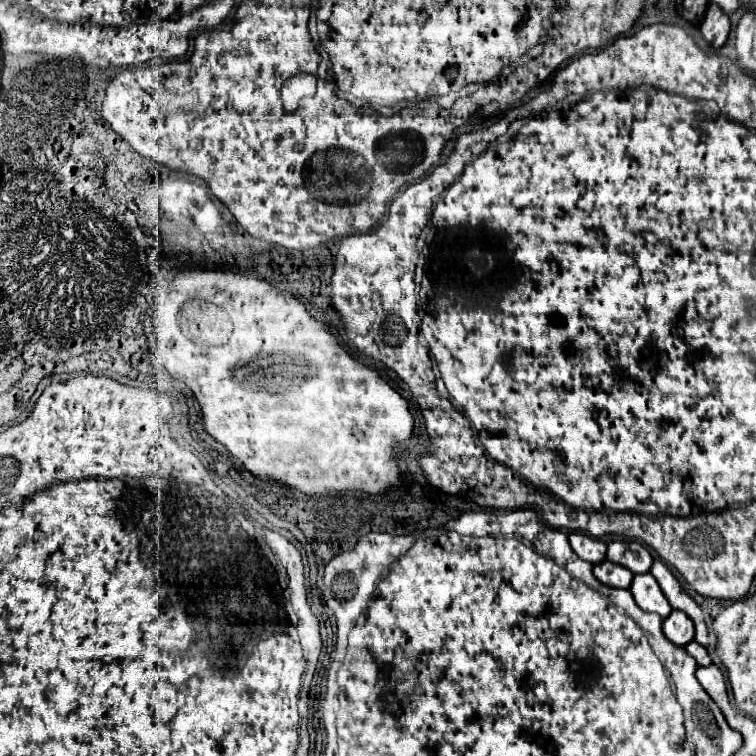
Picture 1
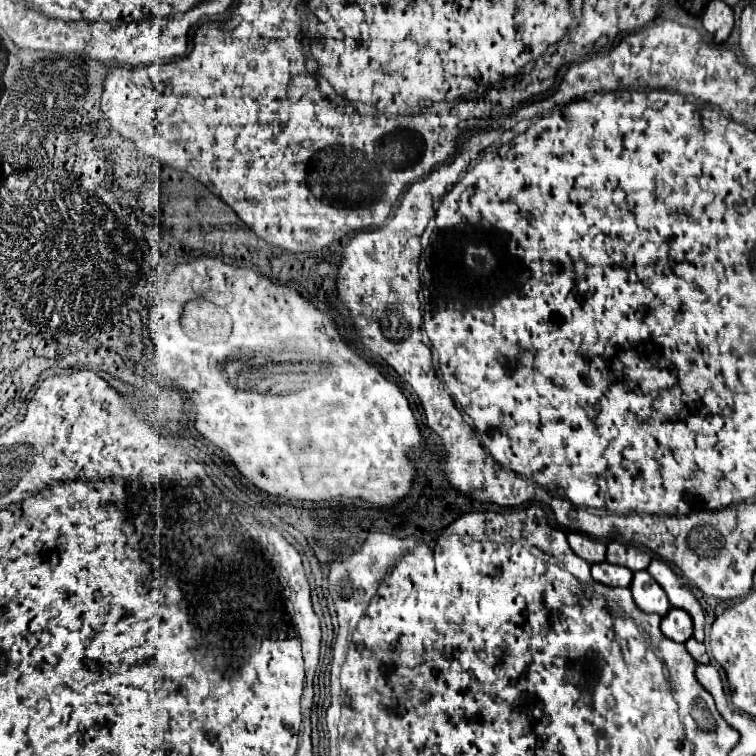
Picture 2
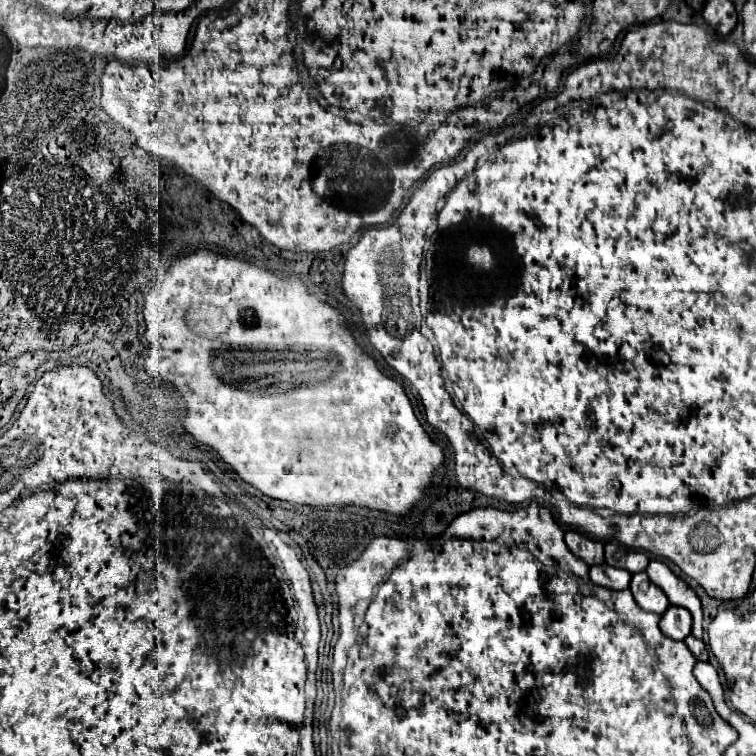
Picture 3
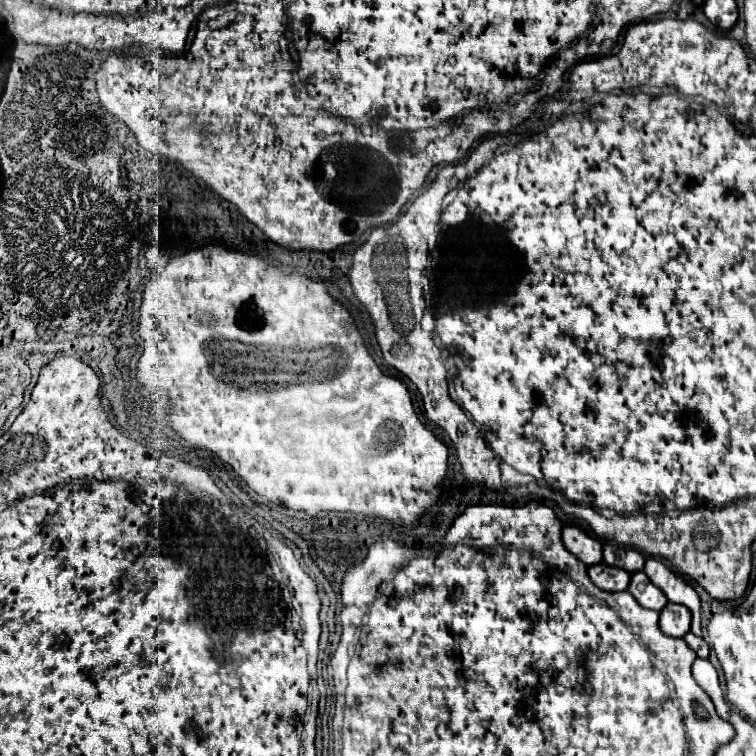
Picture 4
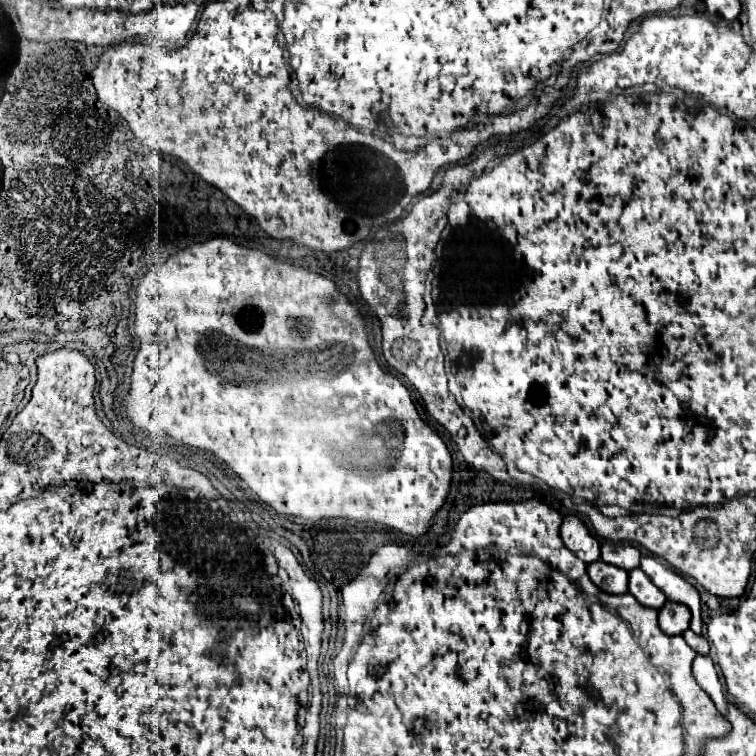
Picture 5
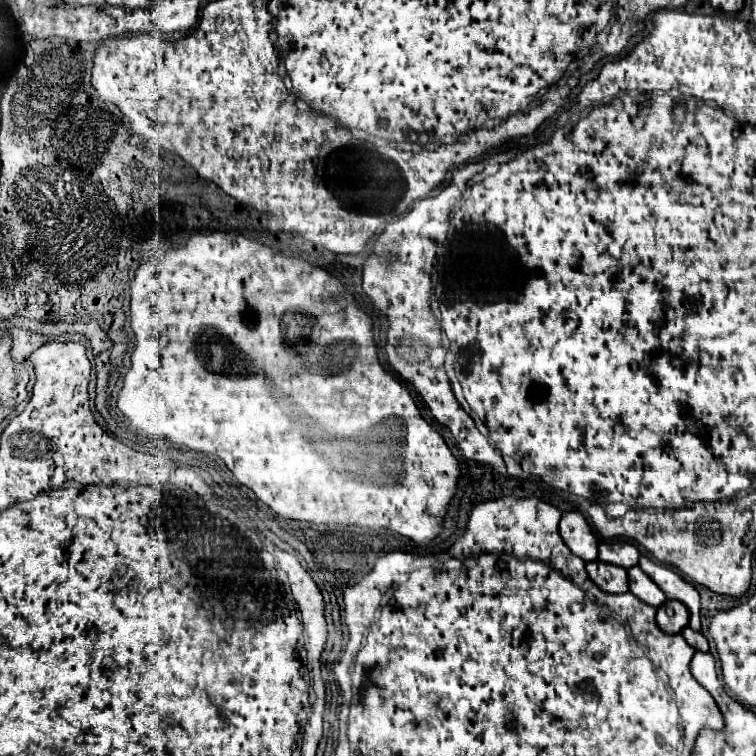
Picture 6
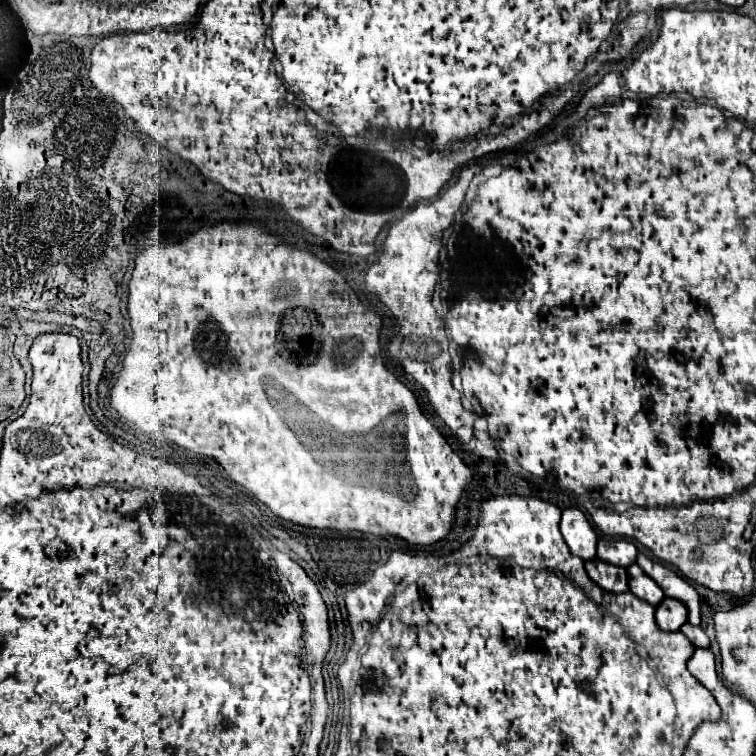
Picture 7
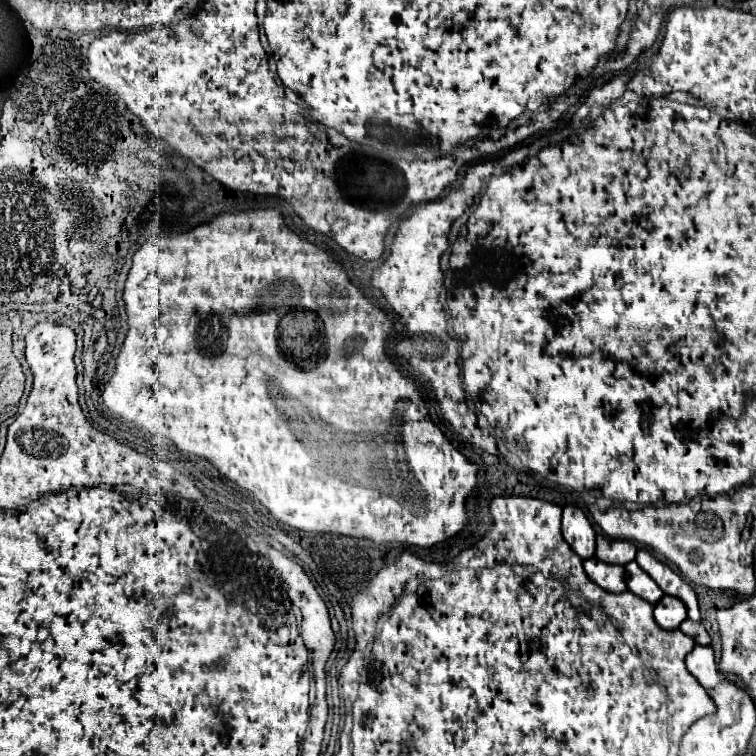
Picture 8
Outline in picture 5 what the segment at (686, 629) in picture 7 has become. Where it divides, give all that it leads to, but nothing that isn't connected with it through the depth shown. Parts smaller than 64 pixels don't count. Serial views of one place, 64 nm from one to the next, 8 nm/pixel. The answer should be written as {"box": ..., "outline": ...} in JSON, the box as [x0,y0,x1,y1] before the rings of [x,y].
{"box":[682,630,708,654],"outline":[[[686,630],[682,636],[684,636],[684,640],[688,642],[688,646],[690,646],[692,650],[696,650],[698,654],[708,654],[708,640],[706,640],[704,636],[694,634],[692,630]]]}

